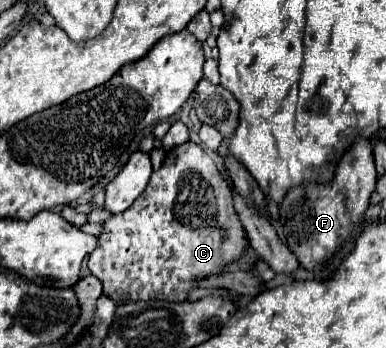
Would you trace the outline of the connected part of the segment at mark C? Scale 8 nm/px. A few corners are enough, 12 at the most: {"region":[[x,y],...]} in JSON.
{"region":[[195,142],[111,214],[89,270],[115,302],[187,300],[245,250]]}

